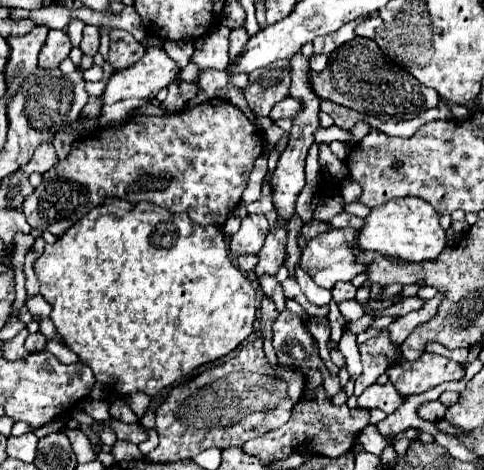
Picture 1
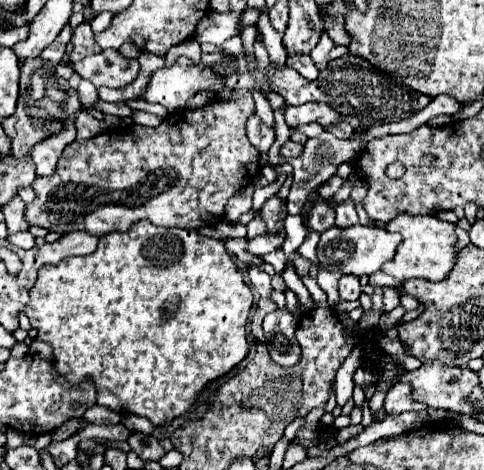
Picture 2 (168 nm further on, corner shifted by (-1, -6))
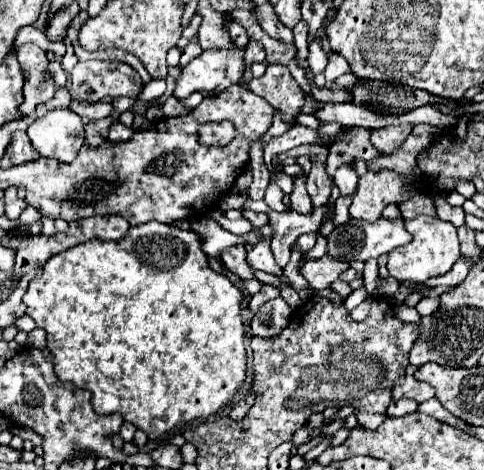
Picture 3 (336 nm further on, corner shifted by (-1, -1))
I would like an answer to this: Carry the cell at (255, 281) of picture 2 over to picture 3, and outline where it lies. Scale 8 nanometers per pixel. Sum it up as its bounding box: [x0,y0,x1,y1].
[222,247,254,279]

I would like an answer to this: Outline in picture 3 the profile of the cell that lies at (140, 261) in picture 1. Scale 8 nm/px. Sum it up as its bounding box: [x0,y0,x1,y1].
[24,223,246,439]

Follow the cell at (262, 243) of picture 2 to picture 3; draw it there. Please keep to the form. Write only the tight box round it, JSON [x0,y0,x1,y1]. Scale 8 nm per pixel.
[268,207,328,267]

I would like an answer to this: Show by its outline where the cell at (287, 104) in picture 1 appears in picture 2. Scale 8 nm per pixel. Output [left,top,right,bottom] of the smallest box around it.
[286,104,344,128]

